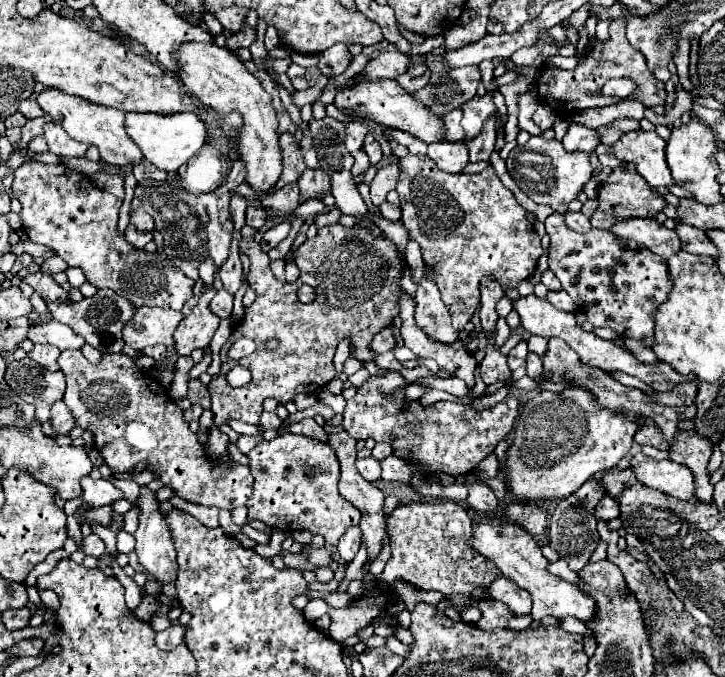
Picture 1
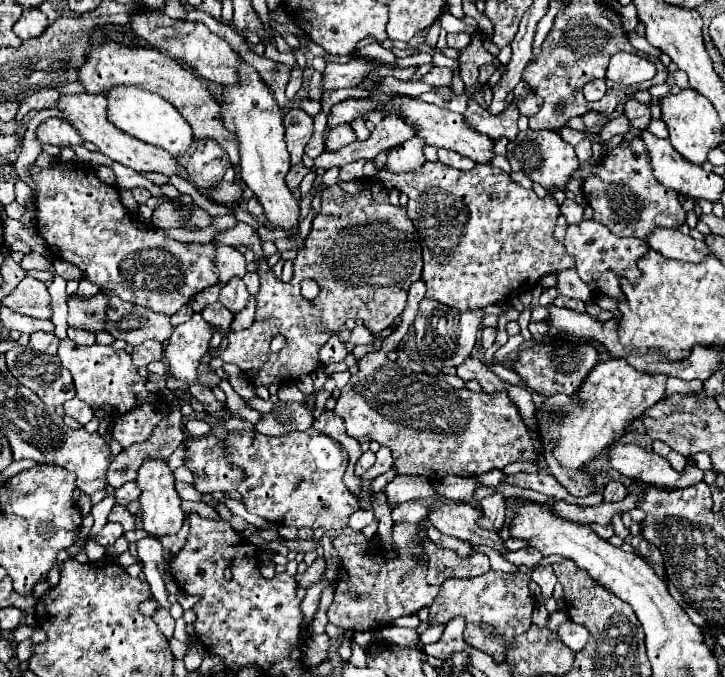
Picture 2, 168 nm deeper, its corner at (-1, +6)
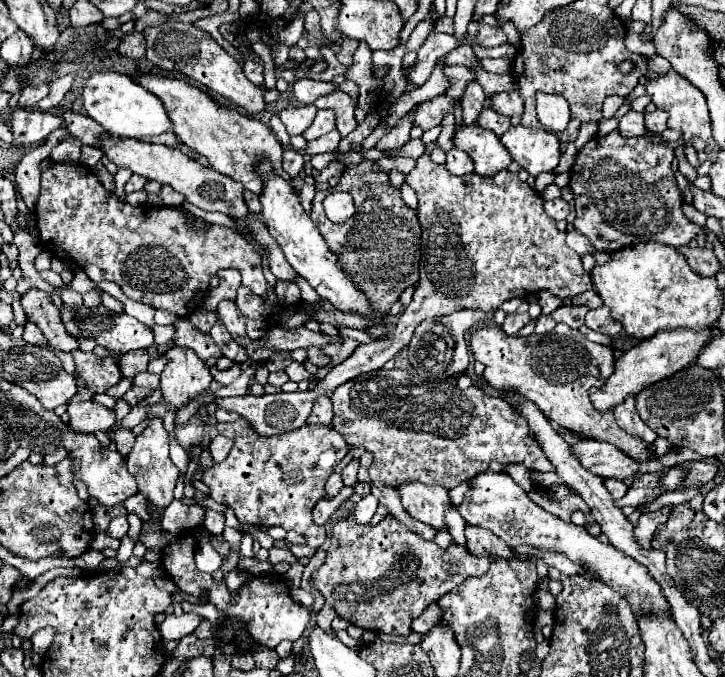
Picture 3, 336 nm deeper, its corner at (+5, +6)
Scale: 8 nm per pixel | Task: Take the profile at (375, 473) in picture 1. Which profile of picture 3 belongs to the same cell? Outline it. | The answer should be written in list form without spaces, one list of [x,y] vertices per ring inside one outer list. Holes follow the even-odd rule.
[[[352,460],[344,470],[342,470],[342,480],[344,480],[344,486],[352,486],[356,484],[356,474],[358,474],[358,468],[360,468],[360,462],[358,460]]]

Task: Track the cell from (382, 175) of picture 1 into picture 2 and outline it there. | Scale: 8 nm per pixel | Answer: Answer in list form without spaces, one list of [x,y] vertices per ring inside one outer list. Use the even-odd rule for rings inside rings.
[[[414,136],[412,140],[394,148],[386,162],[388,172],[408,172],[408,170],[414,170],[416,166],[420,166],[422,162],[426,162],[426,156],[422,152],[424,146],[426,146],[426,142],[422,142],[422,138],[418,138],[418,136]]]

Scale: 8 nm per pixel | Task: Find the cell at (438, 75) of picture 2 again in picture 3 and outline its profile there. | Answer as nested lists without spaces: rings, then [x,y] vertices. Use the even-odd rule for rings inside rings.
[[[446,66],[444,76],[448,78],[448,90],[444,94],[448,94],[450,98],[460,98],[460,94],[464,92],[464,82],[474,80],[474,74],[466,66]]]

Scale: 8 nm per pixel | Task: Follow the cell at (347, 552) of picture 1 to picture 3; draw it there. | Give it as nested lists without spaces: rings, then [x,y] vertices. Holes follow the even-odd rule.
[[[372,494],[364,496],[364,498],[356,504],[356,508],[354,508],[354,520],[360,522],[360,524],[368,524],[370,518],[374,516],[374,512],[376,512],[376,506],[378,506],[378,500],[376,500]]]

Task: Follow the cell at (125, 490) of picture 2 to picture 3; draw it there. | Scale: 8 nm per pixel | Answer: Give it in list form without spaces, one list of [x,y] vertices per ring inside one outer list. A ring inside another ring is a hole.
[[[140,492],[132,494],[130,498],[126,498],[126,500],[124,500],[124,506],[126,506],[128,512],[138,514],[140,520],[148,520],[148,518],[150,518],[150,514],[148,514],[148,502],[146,502],[146,498],[144,498]]]

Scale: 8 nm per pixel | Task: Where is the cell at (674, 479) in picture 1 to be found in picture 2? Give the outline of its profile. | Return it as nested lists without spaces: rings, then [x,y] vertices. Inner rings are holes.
[[[616,444],[608,450],[608,462],[614,470],[630,480],[646,482],[652,486],[674,486],[678,472],[656,452],[646,452],[640,446]]]

